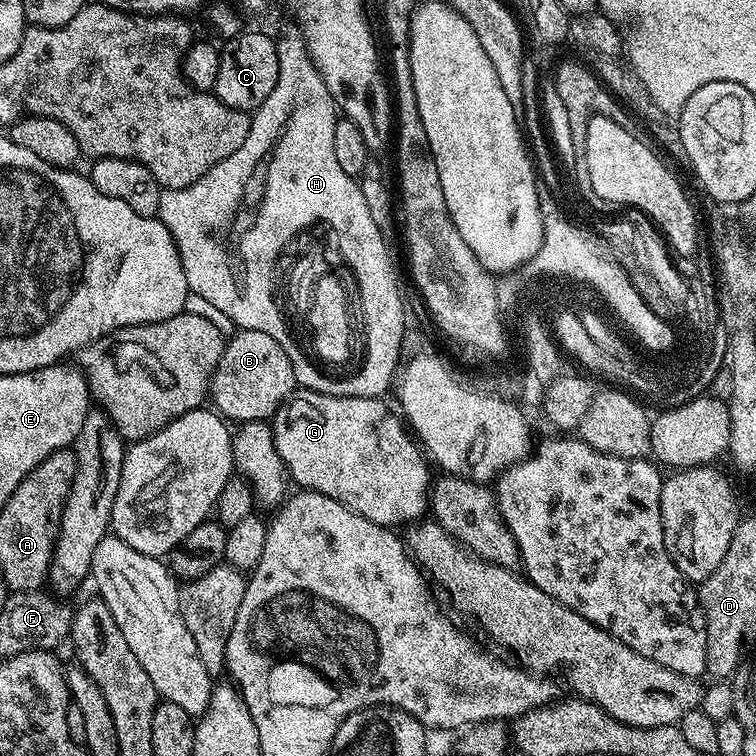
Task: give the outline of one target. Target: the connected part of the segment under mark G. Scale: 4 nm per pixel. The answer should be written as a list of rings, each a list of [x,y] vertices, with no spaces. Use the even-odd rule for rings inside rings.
[[[300,390],[289,396],[276,411],[271,430],[293,485],[326,494],[375,524],[397,526],[406,520],[419,521],[429,511],[429,461],[419,443],[410,435],[405,421],[395,411],[388,412],[384,402],[375,396],[331,396]]]

